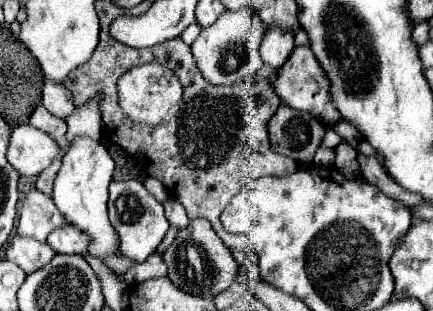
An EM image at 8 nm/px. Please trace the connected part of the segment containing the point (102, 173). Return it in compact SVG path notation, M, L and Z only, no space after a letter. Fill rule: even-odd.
M75 138L69 146L69 150L63 156L63 164L57 172L55 186L53 186L53 200L55 206L65 214L65 218L79 226L79 230L91 234L93 242L89 246L89 252L95 258L105 258L109 254L117 254L117 240L115 230L111 230L109 218L107 218L107 188L113 180L115 162L107 152L107 146L93 138Z

